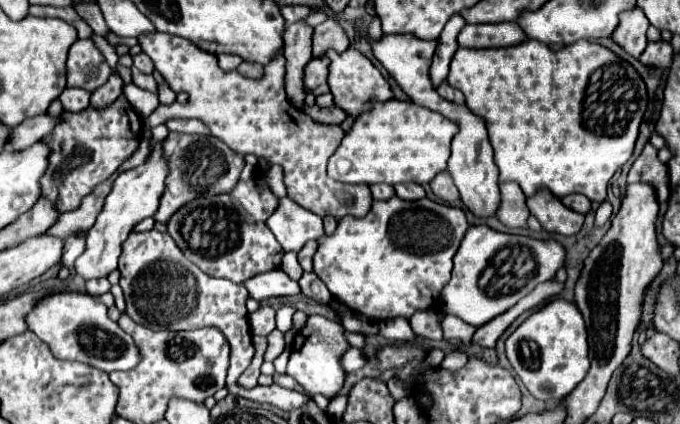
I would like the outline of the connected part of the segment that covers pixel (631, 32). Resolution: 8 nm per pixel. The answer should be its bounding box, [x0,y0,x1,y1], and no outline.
[610,9,648,57]

